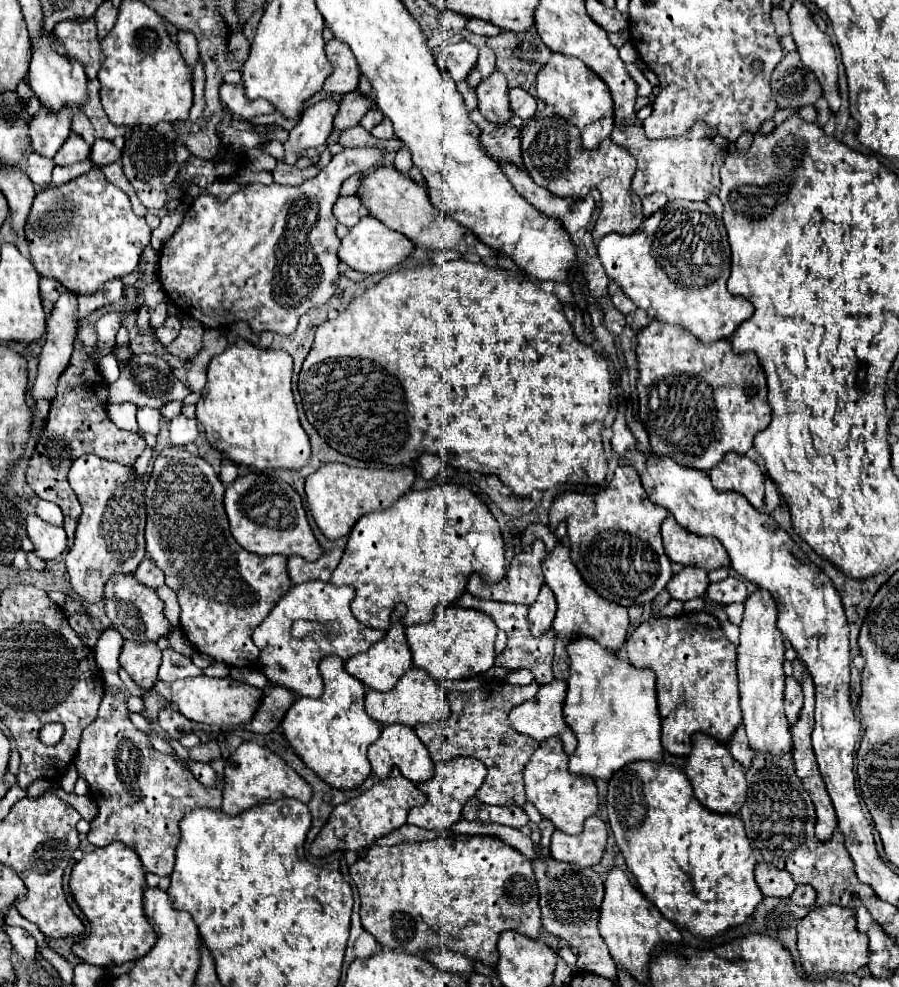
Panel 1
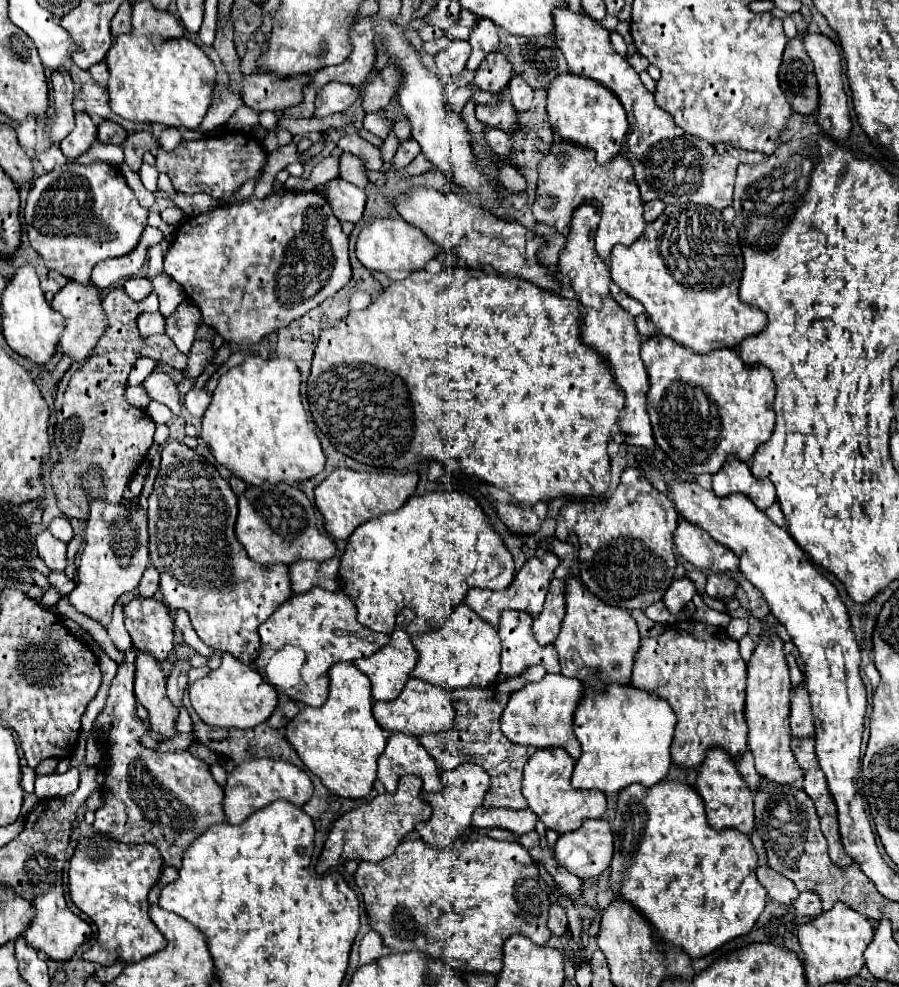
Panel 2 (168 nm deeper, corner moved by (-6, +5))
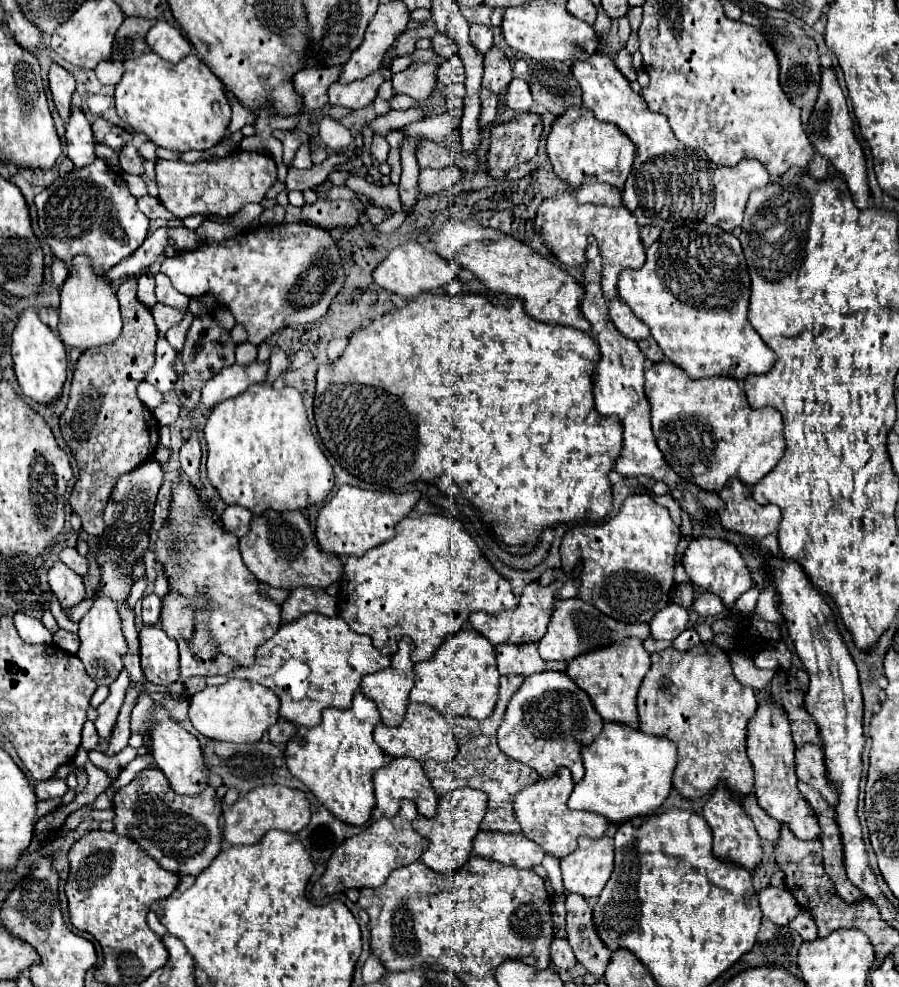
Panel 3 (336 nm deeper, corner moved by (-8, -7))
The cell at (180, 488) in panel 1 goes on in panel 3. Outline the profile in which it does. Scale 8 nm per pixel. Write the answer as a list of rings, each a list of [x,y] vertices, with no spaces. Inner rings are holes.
[[[182,474],[172,480],[170,512],[158,532],[154,554],[168,578],[170,590],[180,592],[188,600],[200,594],[206,596],[200,610],[206,616],[204,626],[216,650],[236,660],[240,668],[252,666],[256,648],[280,628],[280,604],[260,592],[260,582],[242,562],[238,538],[224,528],[210,500],[206,500]]]

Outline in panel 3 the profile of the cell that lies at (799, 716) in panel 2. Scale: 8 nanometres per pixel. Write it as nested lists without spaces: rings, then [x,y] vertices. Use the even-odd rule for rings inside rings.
[[[804,744],[796,748],[796,774],[806,784],[812,784],[830,804],[836,804],[836,792],[832,792],[832,786],[828,784],[824,772],[824,758],[822,750],[816,744]]]

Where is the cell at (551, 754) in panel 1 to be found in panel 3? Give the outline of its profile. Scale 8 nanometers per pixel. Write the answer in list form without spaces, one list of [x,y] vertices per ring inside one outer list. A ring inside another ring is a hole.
[[[560,768],[554,776],[550,778],[540,778],[538,782],[522,788],[516,794],[514,800],[514,808],[516,808],[516,818],[522,826],[522,832],[534,840],[536,844],[540,844],[546,852],[564,858],[570,852],[576,850],[576,840],[578,836],[588,836],[588,838],[600,838],[604,834],[604,830],[608,828],[608,820],[600,814],[594,812],[578,812],[578,810],[570,810],[566,806],[566,800],[570,796],[572,790],[572,774],[568,772],[568,768]]]

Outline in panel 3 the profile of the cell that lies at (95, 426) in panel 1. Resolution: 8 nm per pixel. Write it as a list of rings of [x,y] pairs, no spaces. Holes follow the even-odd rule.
[[[128,278],[126,282],[120,284],[116,296],[120,298],[120,312],[124,322],[122,334],[116,340],[116,344],[110,344],[108,348],[96,348],[96,352],[86,352],[80,356],[80,360],[74,364],[74,378],[70,386],[68,406],[60,416],[62,438],[78,464],[78,480],[70,494],[70,508],[80,516],[82,530],[90,536],[100,536],[100,532],[104,532],[104,526],[106,526],[104,508],[110,500],[110,494],[118,478],[136,470],[146,460],[150,460],[158,446],[160,424],[154,418],[154,414],[136,396],[136,386],[144,380],[144,374],[154,366],[154,358],[156,358],[154,354],[156,326],[152,320],[151,309],[136,300],[136,284],[138,284],[136,278]]]

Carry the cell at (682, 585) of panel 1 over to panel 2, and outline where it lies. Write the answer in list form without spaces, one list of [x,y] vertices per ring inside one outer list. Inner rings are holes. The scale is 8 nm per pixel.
[[[682,578],[682,580],[674,580],[670,584],[670,588],[666,590],[662,600],[666,602],[666,608],[670,614],[678,614],[692,600],[694,594],[696,594],[694,584],[688,578]]]

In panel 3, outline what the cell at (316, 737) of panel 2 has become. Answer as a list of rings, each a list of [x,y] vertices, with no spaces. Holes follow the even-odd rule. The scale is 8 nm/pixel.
[[[356,692],[350,708],[326,708],[318,726],[308,728],[306,732],[296,732],[286,744],[288,770],[302,780],[336,818],[354,826],[362,826],[370,820],[372,808],[376,806],[372,772],[386,764],[386,754],[372,740],[372,730],[378,722],[380,714],[374,700]]]

